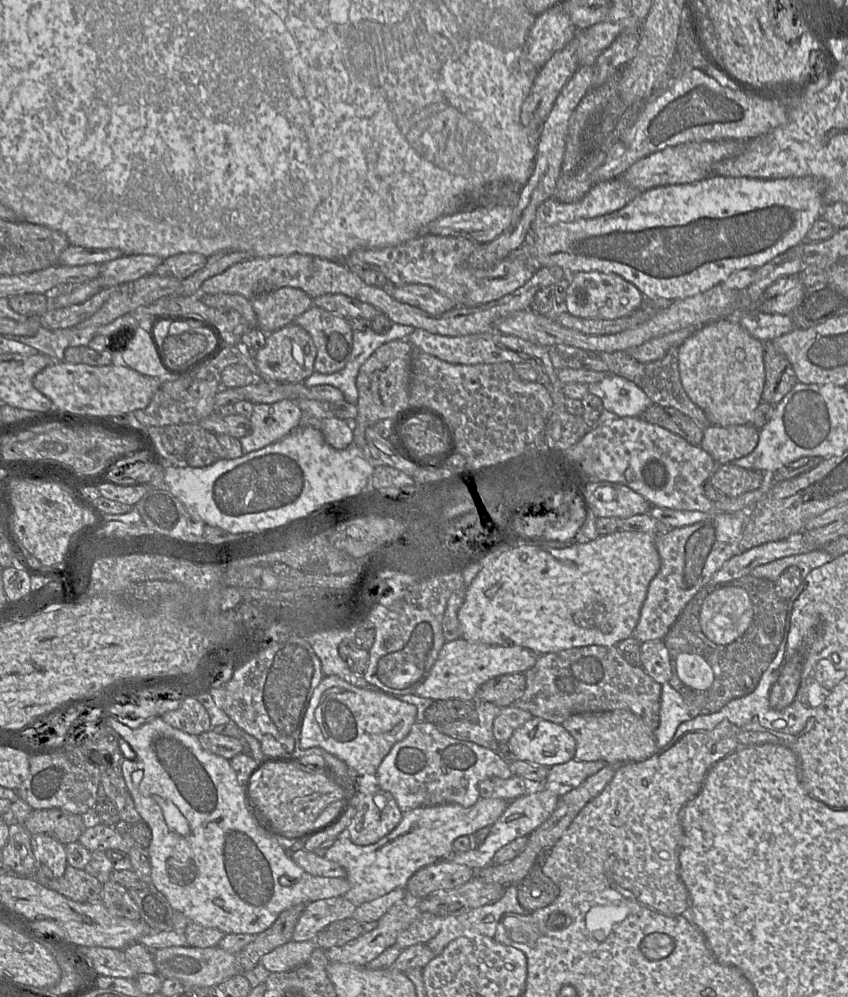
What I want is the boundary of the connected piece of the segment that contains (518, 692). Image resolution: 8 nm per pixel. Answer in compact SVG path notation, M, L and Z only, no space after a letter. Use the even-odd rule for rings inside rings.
M523 673L506 674L485 682L479 688L477 700L504 708L513 705L523 695L525 689L526 677Z

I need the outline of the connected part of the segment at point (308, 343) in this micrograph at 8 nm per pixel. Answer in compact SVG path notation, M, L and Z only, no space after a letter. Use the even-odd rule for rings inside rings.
M291 323L267 334L265 345L257 351L255 363L265 379L279 383L303 383L314 373L317 350L310 334Z

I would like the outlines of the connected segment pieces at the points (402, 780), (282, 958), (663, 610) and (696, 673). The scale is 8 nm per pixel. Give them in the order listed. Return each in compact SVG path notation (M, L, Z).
M416 722L402 741L393 745L379 765L376 776L380 789L390 792L402 813L442 804L474 805L479 799L481 781L512 776L509 763L499 754L475 743L443 734L432 723Z
M289 941L262 956L260 962L271 973L293 970L306 963L316 948L314 941Z
M747 512L716 513L699 523L669 529L655 536L660 569L649 584L633 637L640 643L663 640L684 607L735 554L747 521Z
M680 654L677 656L675 664L676 675L690 688L705 690L712 685L713 671L699 654Z

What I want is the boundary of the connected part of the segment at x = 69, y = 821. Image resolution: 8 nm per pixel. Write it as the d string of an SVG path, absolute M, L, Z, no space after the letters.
M57 808L33 810L25 820L24 827L31 835L45 834L64 845L77 842L86 829L82 815Z

